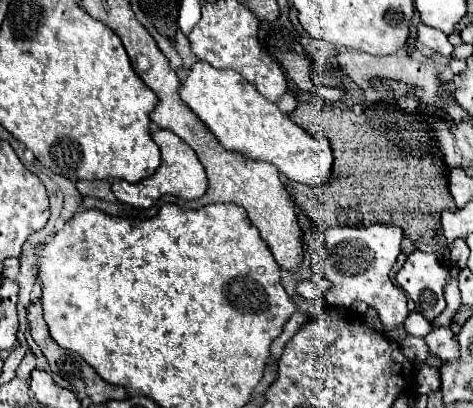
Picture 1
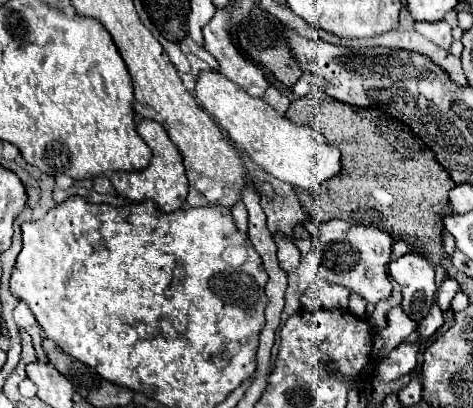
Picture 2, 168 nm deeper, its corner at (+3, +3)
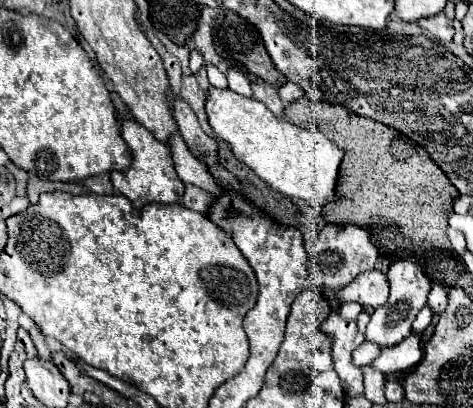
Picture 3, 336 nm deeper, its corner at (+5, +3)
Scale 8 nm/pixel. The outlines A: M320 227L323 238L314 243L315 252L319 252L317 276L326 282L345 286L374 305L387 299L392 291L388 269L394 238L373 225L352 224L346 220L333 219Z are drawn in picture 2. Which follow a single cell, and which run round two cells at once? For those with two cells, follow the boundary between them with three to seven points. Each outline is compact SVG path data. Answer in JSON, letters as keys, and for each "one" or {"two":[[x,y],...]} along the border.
{"A":"one"}

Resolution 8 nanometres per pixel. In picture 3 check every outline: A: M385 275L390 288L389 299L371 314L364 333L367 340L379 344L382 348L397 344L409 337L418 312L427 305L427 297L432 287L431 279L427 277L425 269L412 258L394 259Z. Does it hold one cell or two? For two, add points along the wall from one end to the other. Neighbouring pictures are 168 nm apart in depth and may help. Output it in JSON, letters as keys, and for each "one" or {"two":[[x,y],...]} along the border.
{"A":"one"}

